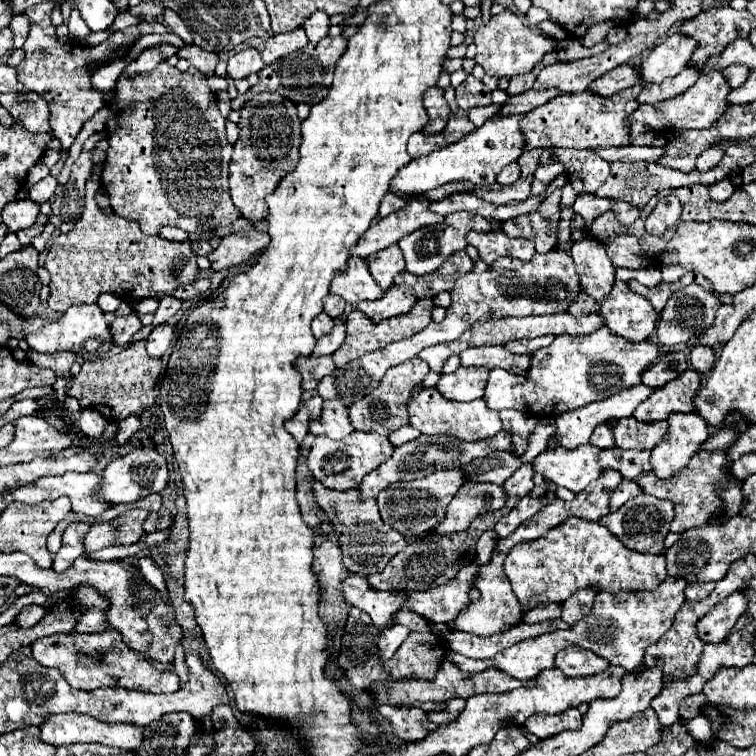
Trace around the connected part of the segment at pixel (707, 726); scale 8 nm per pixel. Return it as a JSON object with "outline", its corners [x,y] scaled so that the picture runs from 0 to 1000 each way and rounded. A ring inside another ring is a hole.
{"outline":[[[923,944],[921,950],[910,952],[910,968],[915,968],[915,974],[923,976],[923,981],[939,979],[942,976],[942,955],[937,947]]]}

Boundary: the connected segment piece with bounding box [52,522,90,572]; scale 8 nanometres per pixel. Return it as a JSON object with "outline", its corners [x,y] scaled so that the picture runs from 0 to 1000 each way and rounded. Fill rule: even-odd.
{"outline":[[[95,690],[90,693],[87,704],[85,704],[85,714],[82,714],[82,725],[77,728],[77,733],[71,735],[71,746],[69,751],[74,757],[85,757],[95,749],[95,743],[111,733],[111,706],[119,701],[119,693],[111,690]]]}

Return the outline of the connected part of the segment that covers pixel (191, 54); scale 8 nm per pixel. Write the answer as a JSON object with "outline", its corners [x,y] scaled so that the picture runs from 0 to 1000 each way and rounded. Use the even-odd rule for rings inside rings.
{"outline":[[[255,58],[238,63],[234,73],[237,77],[249,79],[257,90],[267,93],[267,98],[272,98],[272,101],[283,98],[283,90],[286,90],[286,82],[288,82],[288,74],[283,69],[275,69],[275,66]]]}

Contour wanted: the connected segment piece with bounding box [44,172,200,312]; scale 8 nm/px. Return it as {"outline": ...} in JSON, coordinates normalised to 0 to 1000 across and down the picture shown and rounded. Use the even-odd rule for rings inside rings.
{"outline":[[[119,230],[114,238],[114,278],[101,294],[101,299],[90,310],[79,310],[61,339],[61,357],[69,362],[66,373],[66,394],[63,405],[74,413],[90,410],[95,402],[124,402],[130,389],[146,386],[159,389],[167,397],[185,397],[185,394],[212,394],[212,392],[228,392],[228,386],[238,378],[238,373],[254,373],[262,362],[259,336],[254,333],[251,320],[225,320],[212,312],[193,312],[185,304],[185,296],[172,294],[159,286],[138,286],[132,275],[127,272],[126,259],[132,249],[130,230]]]}

